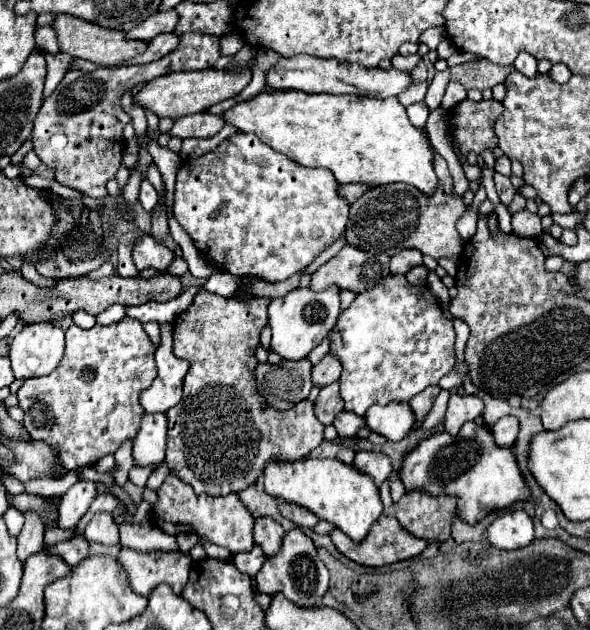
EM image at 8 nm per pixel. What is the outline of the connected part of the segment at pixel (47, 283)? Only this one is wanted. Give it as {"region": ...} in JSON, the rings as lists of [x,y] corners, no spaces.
{"region":[[[22,259],[22,275],[24,275],[26,279],[30,279],[32,283],[40,285],[40,287],[52,287],[52,285],[54,285],[54,279],[44,279],[44,277],[40,277],[38,271],[36,271],[36,267],[34,267],[32,263],[24,261],[24,259]]]}

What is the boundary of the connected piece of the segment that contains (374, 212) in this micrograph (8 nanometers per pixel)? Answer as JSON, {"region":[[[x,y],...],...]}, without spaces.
{"region":[[[436,153],[434,163],[440,187],[432,197],[426,197],[412,185],[388,183],[374,187],[366,191],[360,199],[356,199],[350,205],[346,243],[366,253],[386,253],[390,257],[402,249],[418,249],[434,259],[452,257],[454,261],[458,261],[463,253],[464,242],[456,231],[456,221],[468,207],[462,203],[462,197],[452,193],[448,163],[442,159],[440,153]]]}

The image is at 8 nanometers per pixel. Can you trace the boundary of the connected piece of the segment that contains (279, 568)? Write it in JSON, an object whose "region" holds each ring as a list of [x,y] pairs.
{"region":[[[292,529],[290,533],[286,533],[278,555],[266,559],[264,567],[256,575],[256,589],[258,593],[266,595],[282,593],[288,601],[296,603],[298,607],[318,607],[328,591],[328,579],[330,579],[328,569],[320,561],[312,539],[306,537],[300,529]]]}

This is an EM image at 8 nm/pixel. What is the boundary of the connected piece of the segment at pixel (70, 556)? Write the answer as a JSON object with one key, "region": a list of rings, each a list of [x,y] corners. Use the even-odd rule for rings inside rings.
{"region":[[[80,535],[70,541],[60,541],[52,547],[46,547],[46,553],[62,557],[70,567],[74,567],[76,563],[80,563],[80,559],[88,557],[88,541]]]}

